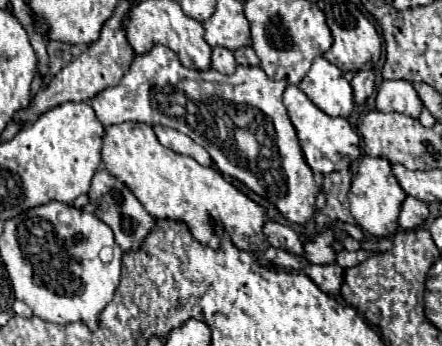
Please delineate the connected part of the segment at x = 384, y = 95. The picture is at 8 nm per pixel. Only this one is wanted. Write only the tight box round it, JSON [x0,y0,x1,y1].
[376,81,422,119]

